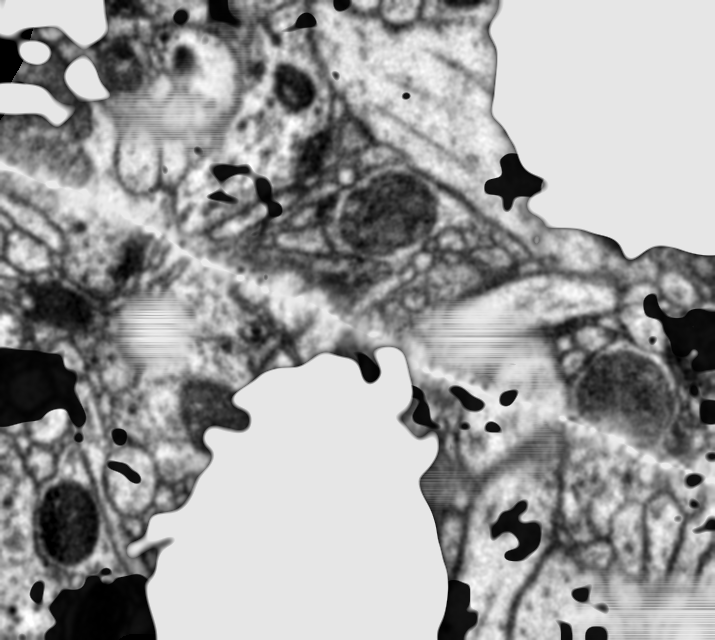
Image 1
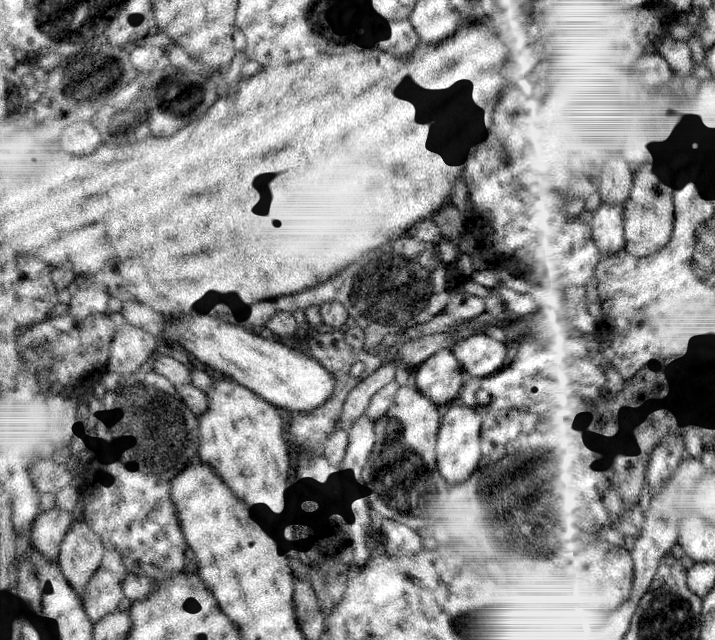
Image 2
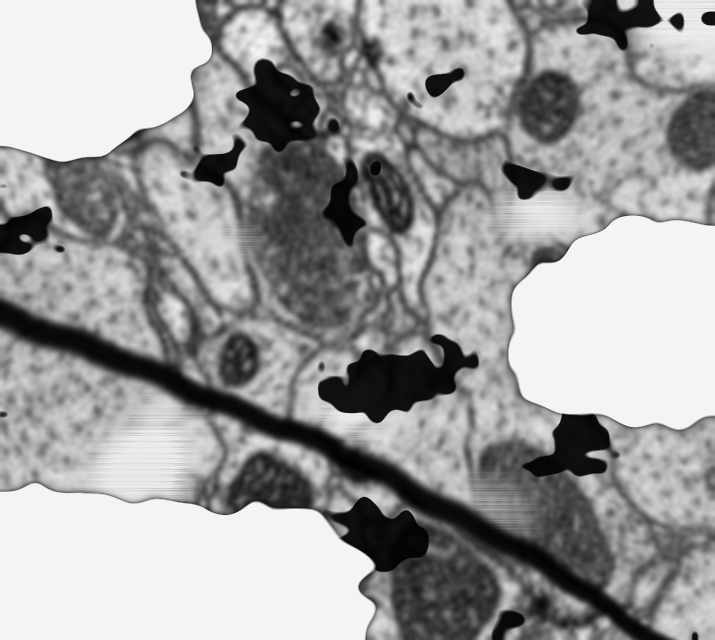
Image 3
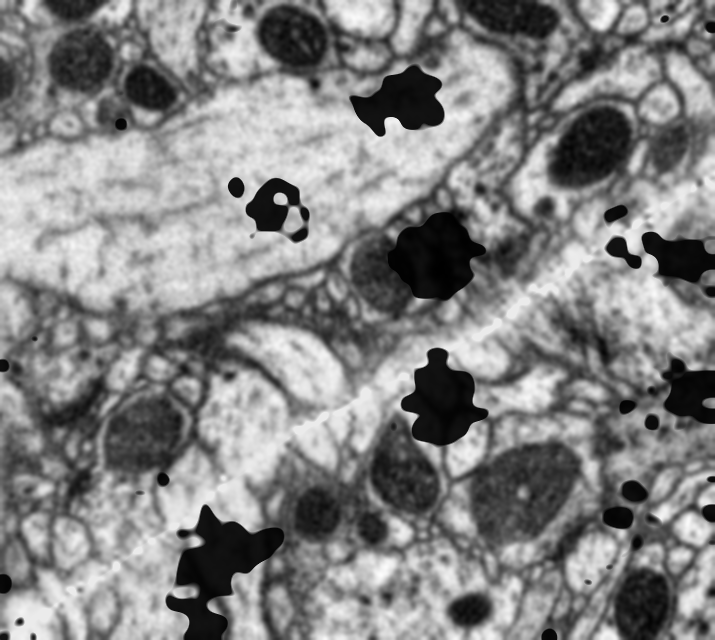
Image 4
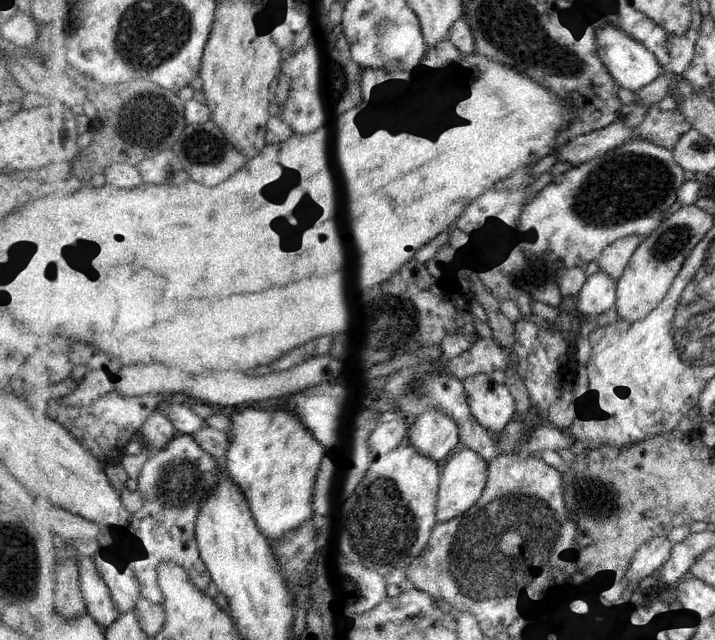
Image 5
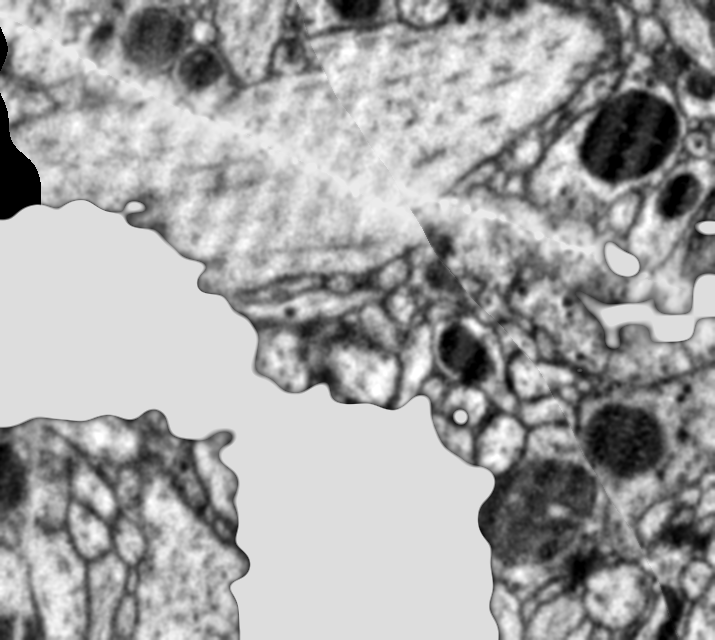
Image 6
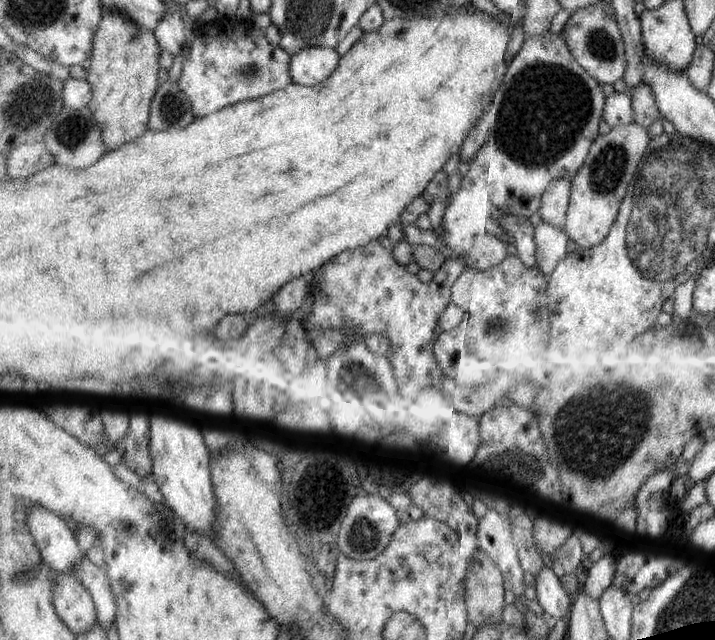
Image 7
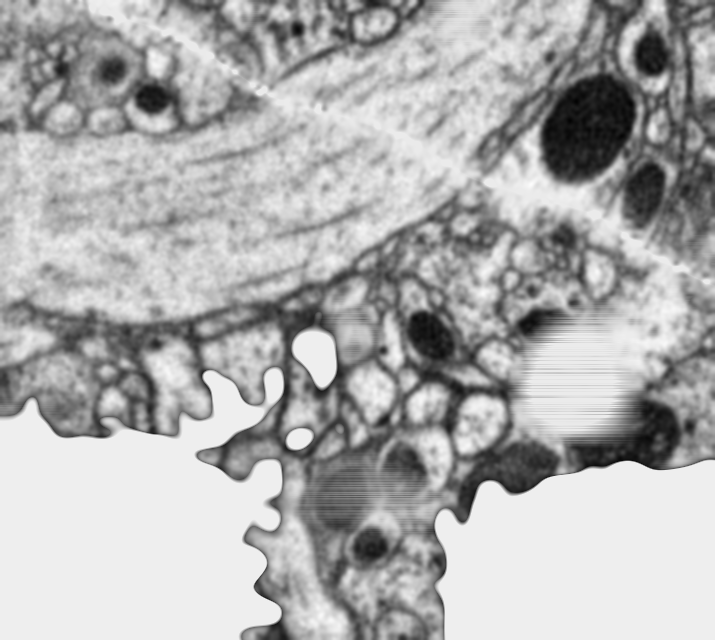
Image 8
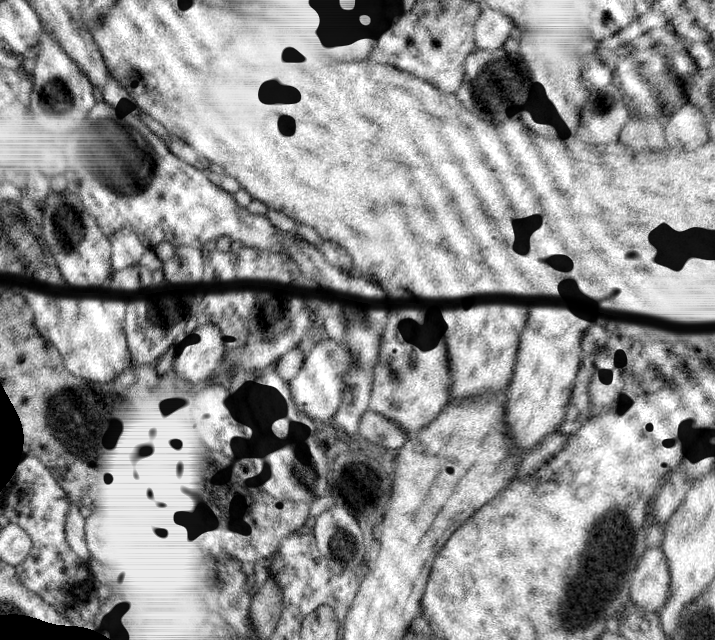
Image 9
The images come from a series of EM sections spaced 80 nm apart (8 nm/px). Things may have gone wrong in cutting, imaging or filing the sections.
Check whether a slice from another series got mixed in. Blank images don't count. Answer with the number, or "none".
3

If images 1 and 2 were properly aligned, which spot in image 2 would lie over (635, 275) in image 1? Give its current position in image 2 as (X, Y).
(137, 288)

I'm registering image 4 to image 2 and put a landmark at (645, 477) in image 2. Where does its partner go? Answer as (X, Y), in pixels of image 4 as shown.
(650, 479)

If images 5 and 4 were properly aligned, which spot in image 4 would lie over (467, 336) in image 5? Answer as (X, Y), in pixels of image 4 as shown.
(451, 308)

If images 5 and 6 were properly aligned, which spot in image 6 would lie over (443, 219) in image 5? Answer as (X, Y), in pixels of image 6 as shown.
(480, 153)

